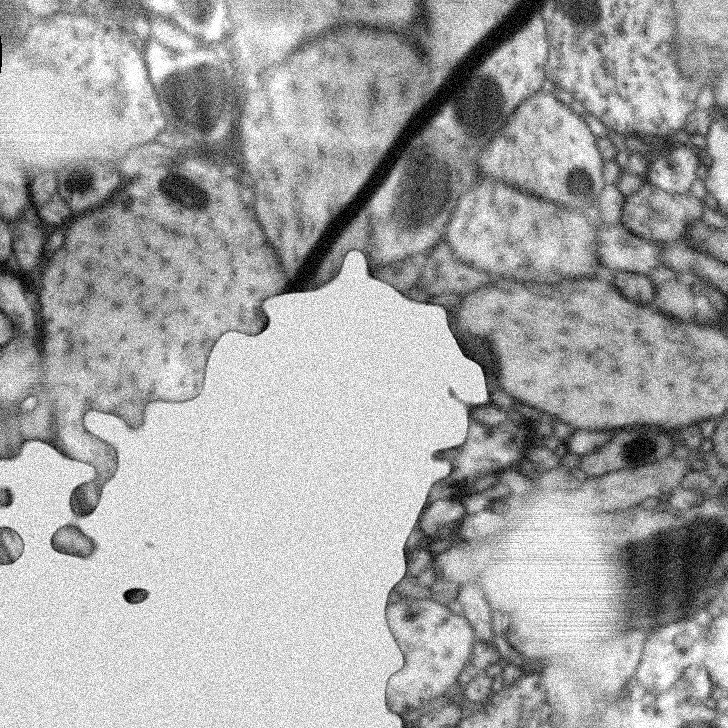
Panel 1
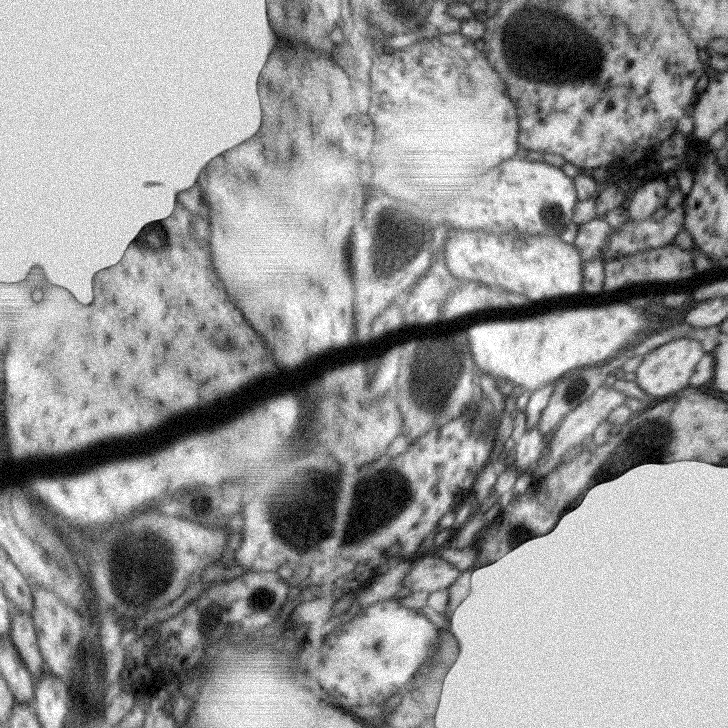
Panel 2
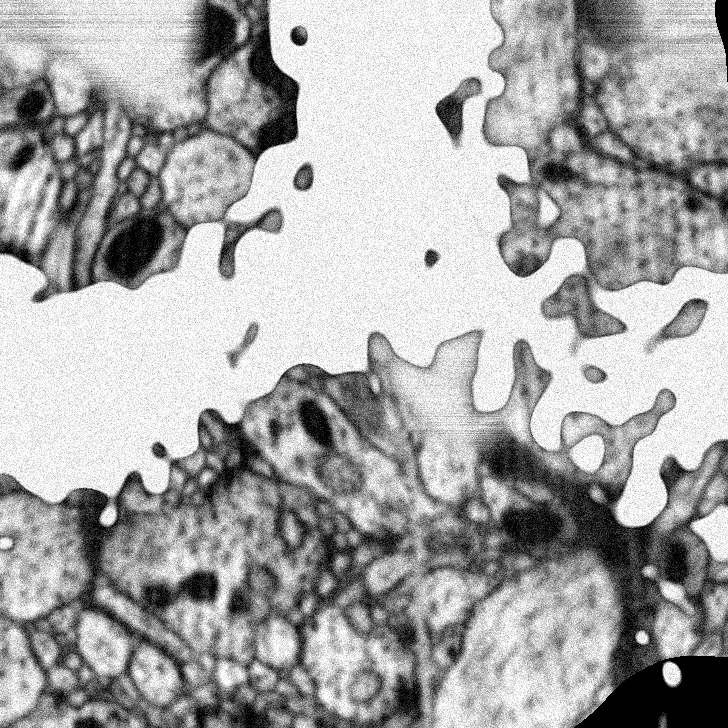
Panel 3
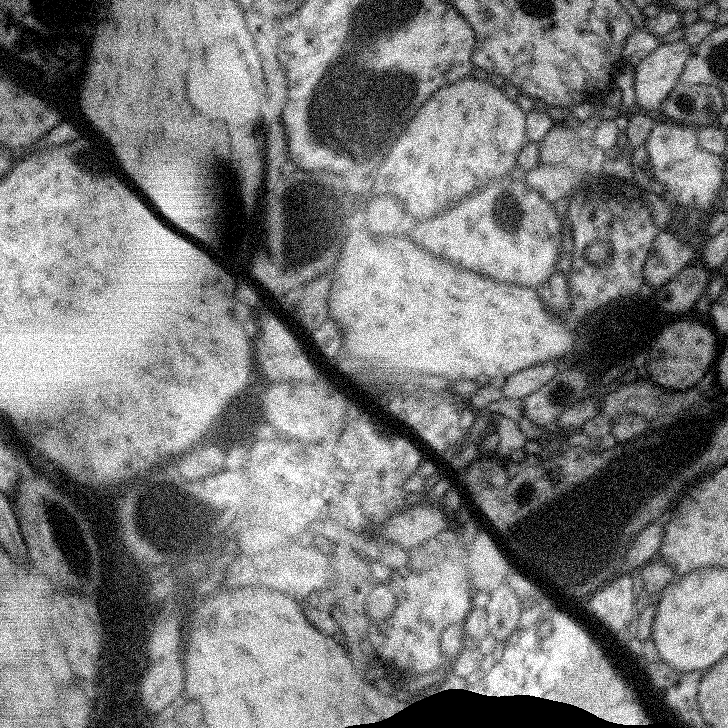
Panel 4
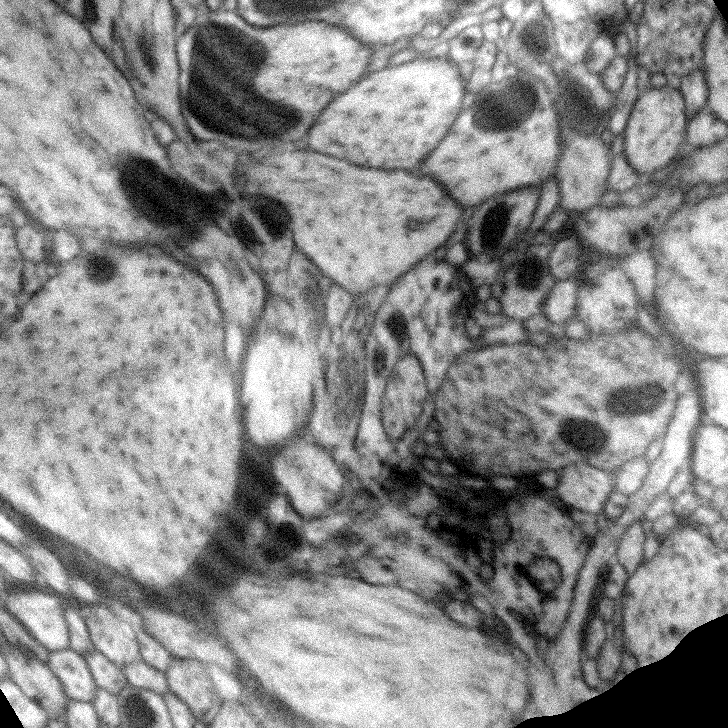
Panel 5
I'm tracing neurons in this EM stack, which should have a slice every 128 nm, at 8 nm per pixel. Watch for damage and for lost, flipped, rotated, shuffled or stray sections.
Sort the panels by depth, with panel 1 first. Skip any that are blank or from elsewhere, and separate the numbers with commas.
1, 2, 4, 3, 5

